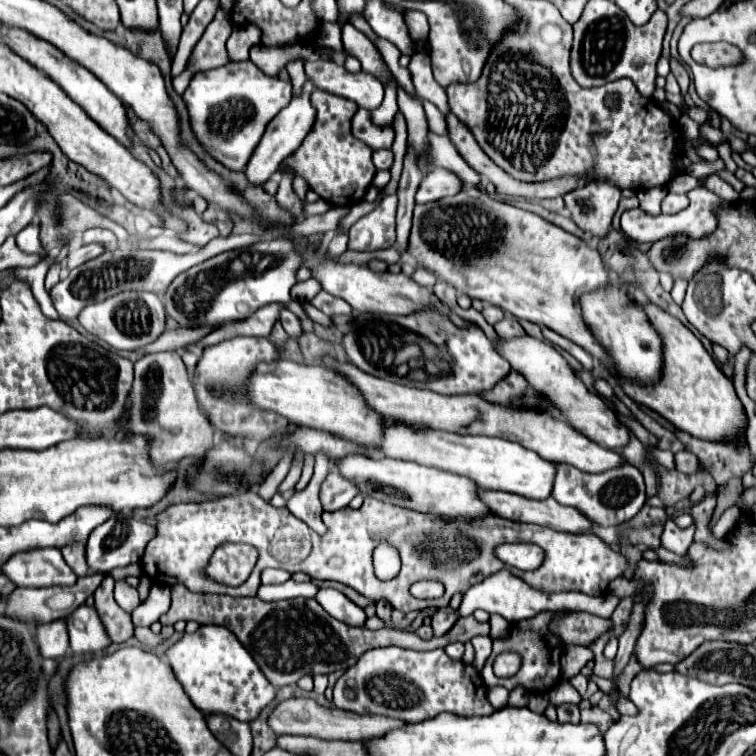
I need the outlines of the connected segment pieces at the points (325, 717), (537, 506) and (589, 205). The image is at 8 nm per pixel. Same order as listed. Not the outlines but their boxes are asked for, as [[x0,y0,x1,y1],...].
[[268,698,406,740],[484,492,594,534],[564,182,622,238]]

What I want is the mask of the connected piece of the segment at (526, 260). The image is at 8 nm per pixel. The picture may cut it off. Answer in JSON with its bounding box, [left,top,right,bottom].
[408,186,610,364]

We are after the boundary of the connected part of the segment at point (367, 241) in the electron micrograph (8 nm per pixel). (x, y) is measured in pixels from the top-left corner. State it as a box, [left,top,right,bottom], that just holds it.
[348,192,398,250]

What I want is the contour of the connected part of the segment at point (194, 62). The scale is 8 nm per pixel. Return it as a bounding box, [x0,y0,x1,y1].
[174,8,232,94]

